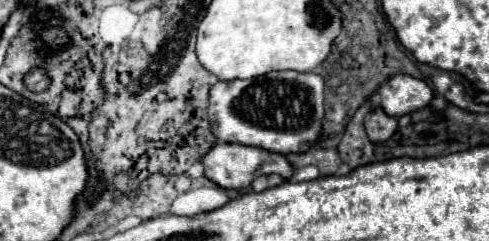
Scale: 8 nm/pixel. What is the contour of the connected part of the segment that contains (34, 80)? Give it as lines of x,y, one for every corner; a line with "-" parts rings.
34,69
24,81
26,81
26,85
28,85
32,91
44,91
46,85
48,85
46,77
44,77
40,71
36,71
36,69

